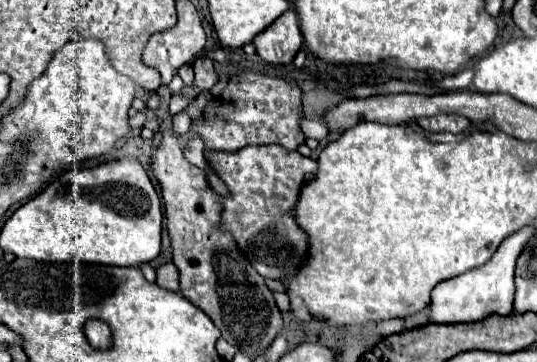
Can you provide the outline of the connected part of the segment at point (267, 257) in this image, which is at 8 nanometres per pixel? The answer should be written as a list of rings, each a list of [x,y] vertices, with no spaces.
[[[277,144],[247,146],[235,154],[209,152],[209,162],[231,190],[231,196],[223,198],[223,228],[231,230],[243,254],[261,276],[273,280],[295,276],[309,260],[311,238],[297,224],[293,210],[299,202],[301,184],[317,172],[317,162]]]

